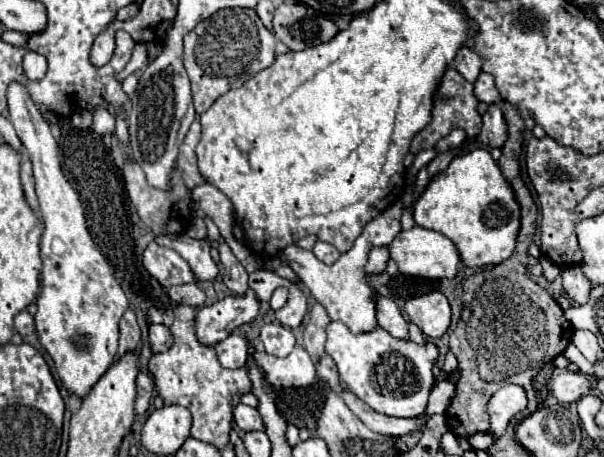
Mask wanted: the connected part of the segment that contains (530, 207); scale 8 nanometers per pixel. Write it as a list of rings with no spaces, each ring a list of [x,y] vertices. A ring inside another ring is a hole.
[[[503,102],[501,110],[509,126],[509,138],[501,150],[503,154],[499,158],[499,168],[505,180],[511,184],[517,204],[521,206],[521,228],[515,252],[505,262],[493,266],[491,270],[473,274],[465,280],[465,292],[461,296],[461,320],[449,338],[449,348],[459,360],[461,378],[455,384],[457,390],[445,414],[449,430],[459,436],[489,432],[487,402],[505,384],[519,384],[521,388],[525,388],[529,396],[529,414],[535,412],[537,398],[533,394],[531,380],[541,366],[563,354],[573,336],[573,326],[565,320],[563,310],[555,302],[555,298],[527,276],[527,246],[533,242],[535,236],[537,206],[519,176],[517,158],[521,156],[523,146],[523,128],[519,126],[525,124],[517,108],[513,108],[509,102]]]

